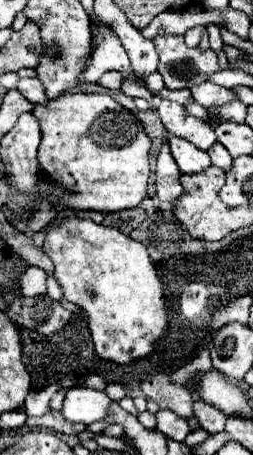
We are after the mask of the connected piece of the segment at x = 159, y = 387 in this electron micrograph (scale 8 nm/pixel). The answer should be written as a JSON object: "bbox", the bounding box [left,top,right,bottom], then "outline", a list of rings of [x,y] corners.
{"bbox":[141,374,193,420],"outline":[[[155,374],[141,382],[143,394],[159,404],[161,410],[171,410],[177,416],[189,420],[193,418],[193,398],[187,388],[171,382],[167,374]]]}

